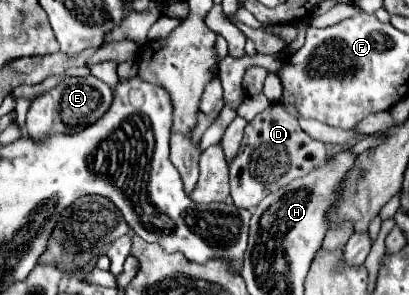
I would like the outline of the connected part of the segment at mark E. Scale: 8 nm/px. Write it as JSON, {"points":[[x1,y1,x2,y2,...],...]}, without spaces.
{"points":[[88,76,88,78,66,78,54,90,38,96,32,100,26,130,34,142,42,142,48,134,78,134,96,120,100,120,112,106,112,90,102,80]]}

